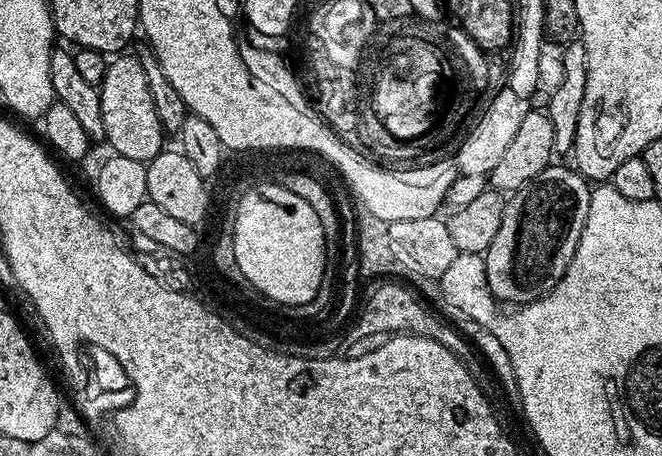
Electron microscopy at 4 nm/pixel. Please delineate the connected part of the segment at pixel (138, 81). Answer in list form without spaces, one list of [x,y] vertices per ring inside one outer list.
[[[120,54],[108,60],[108,69],[98,85],[102,104],[103,139],[108,140],[111,151],[118,156],[138,159],[143,162],[154,159],[165,147],[166,133],[160,125],[158,110],[154,110],[154,98],[150,98],[150,82],[146,82],[146,70],[142,70],[139,59],[135,55]]]

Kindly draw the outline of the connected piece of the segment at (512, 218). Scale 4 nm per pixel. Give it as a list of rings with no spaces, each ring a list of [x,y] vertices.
[[[548,167],[545,172],[538,174],[538,178],[534,178],[507,197],[502,226],[498,226],[494,242],[490,242],[487,252],[483,253],[488,291],[505,305],[529,304],[532,300],[546,295],[560,281],[562,274],[566,274],[566,266],[570,266],[574,250],[578,250],[578,242],[586,226],[586,214],[590,214],[592,188],[589,181],[585,180],[575,167],[556,167]]]

